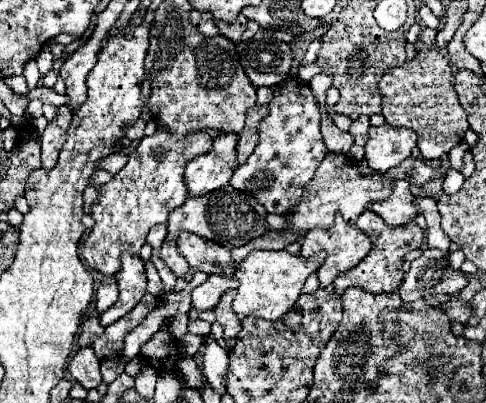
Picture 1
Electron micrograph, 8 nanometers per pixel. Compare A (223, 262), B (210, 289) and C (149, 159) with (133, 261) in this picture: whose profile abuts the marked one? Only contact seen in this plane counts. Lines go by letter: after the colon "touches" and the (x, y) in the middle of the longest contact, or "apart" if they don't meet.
A: apart
B: apart
C: touches (120, 259)

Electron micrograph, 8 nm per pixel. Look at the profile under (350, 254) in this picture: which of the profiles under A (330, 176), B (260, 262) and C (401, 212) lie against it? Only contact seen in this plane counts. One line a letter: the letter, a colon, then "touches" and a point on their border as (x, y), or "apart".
A: touches (331, 224)
B: touches (314, 253)
C: apart

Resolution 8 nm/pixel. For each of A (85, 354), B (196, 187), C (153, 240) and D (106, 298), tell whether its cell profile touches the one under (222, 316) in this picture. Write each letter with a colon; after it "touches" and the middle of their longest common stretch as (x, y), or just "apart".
A: apart
B: apart
C: apart
D: apart

